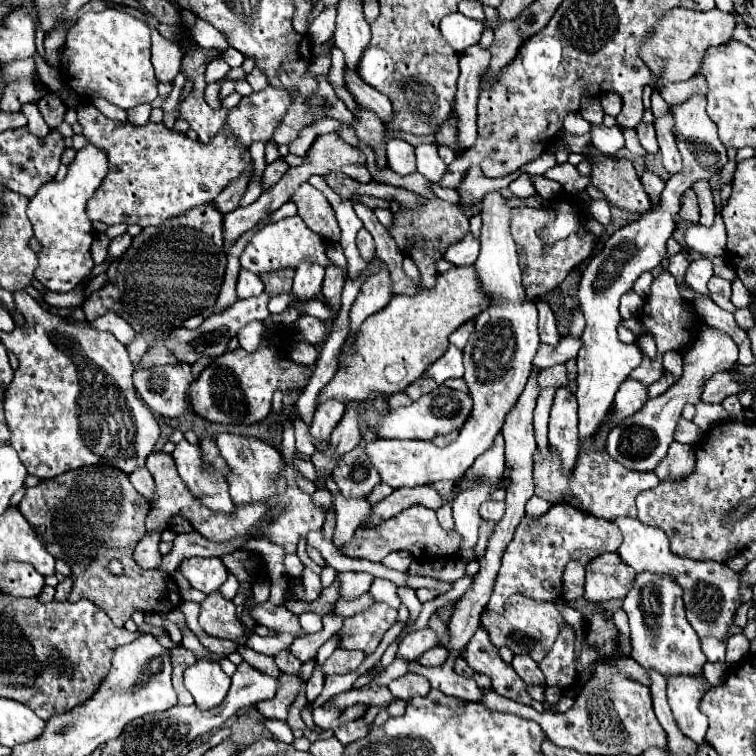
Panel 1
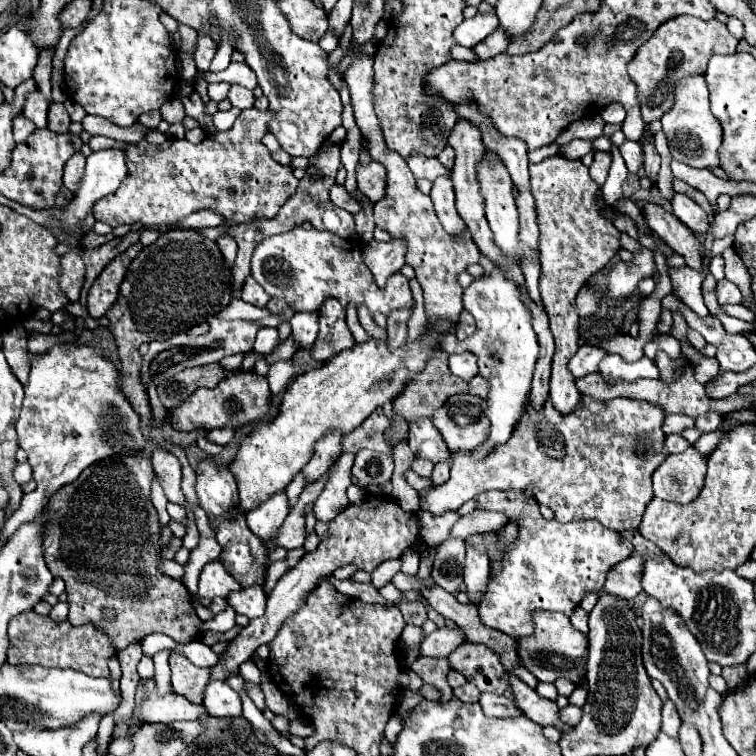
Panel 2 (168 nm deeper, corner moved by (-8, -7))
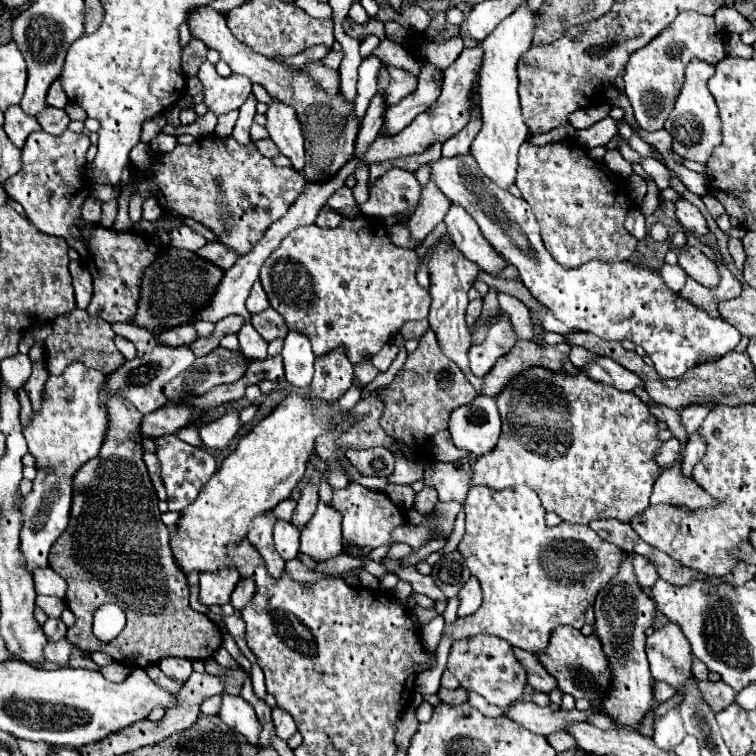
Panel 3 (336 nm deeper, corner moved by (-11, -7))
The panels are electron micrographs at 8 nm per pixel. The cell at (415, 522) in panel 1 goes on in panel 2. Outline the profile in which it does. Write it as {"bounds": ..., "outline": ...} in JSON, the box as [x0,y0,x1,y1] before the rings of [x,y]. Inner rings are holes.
{"bounds":[211,497,421,679],"outline":[[[365,497],[363,503],[349,505],[329,523],[329,539],[321,543],[313,553],[305,553],[303,559],[297,563],[297,567],[293,567],[279,579],[277,587],[267,599],[265,615],[261,619],[249,621],[249,625],[237,635],[237,639],[229,643],[229,649],[223,653],[223,661],[211,667],[211,679],[225,679],[225,673],[229,671],[237,673],[239,665],[247,661],[259,645],[269,643],[279,633],[283,623],[305,605],[307,597],[317,589],[321,579],[333,575],[337,567],[355,565],[357,569],[371,573],[379,563],[387,559],[399,559],[419,539],[421,537],[417,515],[405,513],[393,499]]]}

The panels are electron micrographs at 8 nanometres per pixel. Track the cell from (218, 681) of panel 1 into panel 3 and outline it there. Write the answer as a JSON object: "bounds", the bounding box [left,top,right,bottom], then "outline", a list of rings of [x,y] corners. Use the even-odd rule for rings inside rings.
{"bounds":[220,695,262,747],"outline":[[[222,695],[222,709],[220,709],[220,719],[234,731],[242,733],[244,739],[258,747],[260,743],[260,731],[262,725],[254,713],[254,709],[242,699],[242,697],[232,697],[232,695]]]}

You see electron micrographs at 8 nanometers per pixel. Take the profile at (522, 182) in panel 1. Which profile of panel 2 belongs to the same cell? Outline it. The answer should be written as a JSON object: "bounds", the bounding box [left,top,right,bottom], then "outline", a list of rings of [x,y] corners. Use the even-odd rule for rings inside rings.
{"bounds":[529,155,619,415],"outline":[[[553,155],[553,157],[537,163],[537,165],[529,165],[529,173],[531,173],[531,195],[535,197],[537,223],[539,223],[539,231],[541,231],[541,237],[539,237],[539,251],[541,251],[539,289],[541,289],[545,311],[549,315],[549,327],[551,327],[551,333],[555,337],[555,347],[557,347],[557,351],[553,355],[549,399],[561,415],[569,415],[581,401],[581,395],[575,387],[575,377],[565,367],[565,363],[573,357],[573,351],[577,351],[577,347],[579,347],[577,345],[579,343],[579,315],[571,309],[573,299],[577,297],[583,281],[589,275],[593,275],[595,271],[599,271],[601,267],[605,267],[611,261],[611,257],[619,251],[619,231],[615,229],[615,225],[609,219],[599,215],[599,211],[595,207],[599,187],[589,177],[589,169],[581,161],[569,161],[563,155]]]}

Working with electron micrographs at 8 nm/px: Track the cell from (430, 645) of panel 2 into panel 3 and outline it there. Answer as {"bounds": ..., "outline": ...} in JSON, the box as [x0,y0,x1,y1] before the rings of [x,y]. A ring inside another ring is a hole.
{"bounds":[448,485,624,655],"outline":[[[472,485],[464,501],[464,513],[466,533],[458,543],[458,551],[464,555],[472,577],[476,577],[482,587],[482,605],[476,615],[456,619],[456,623],[448,627],[454,639],[488,633],[512,643],[518,649],[538,655],[546,651],[548,639],[558,625],[572,625],[574,629],[584,627],[584,613],[594,603],[598,591],[616,575],[624,555],[622,549],[600,539],[588,525],[572,525],[562,521],[558,527],[548,527],[544,521],[546,511],[538,495],[524,485],[502,491]]]}

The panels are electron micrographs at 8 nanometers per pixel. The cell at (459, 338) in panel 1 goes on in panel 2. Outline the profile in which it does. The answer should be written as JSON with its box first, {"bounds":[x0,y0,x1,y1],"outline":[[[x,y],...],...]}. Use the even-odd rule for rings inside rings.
{"bounds":[455,311,475,341],"outline":[[[461,311],[459,325],[455,327],[457,339],[459,339],[459,341],[465,341],[465,339],[469,339],[473,333],[475,333],[475,319],[473,319],[473,315],[469,315],[467,311]]]}

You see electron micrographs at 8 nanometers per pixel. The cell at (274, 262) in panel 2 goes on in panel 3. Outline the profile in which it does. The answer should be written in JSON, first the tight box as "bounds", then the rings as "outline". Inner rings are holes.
{"bounds":[260,215,430,365],"outline":[[[356,215],[342,219],[336,229],[320,229],[318,225],[298,227],[288,233],[276,251],[264,261],[260,269],[260,283],[290,331],[306,335],[312,343],[316,357],[328,355],[342,347],[352,365],[358,365],[364,357],[376,355],[390,339],[400,331],[406,321],[420,321],[430,311],[430,291],[422,289],[416,281],[418,253],[414,249],[396,247],[388,237],[388,227],[382,219],[368,219],[368,215]]]}

